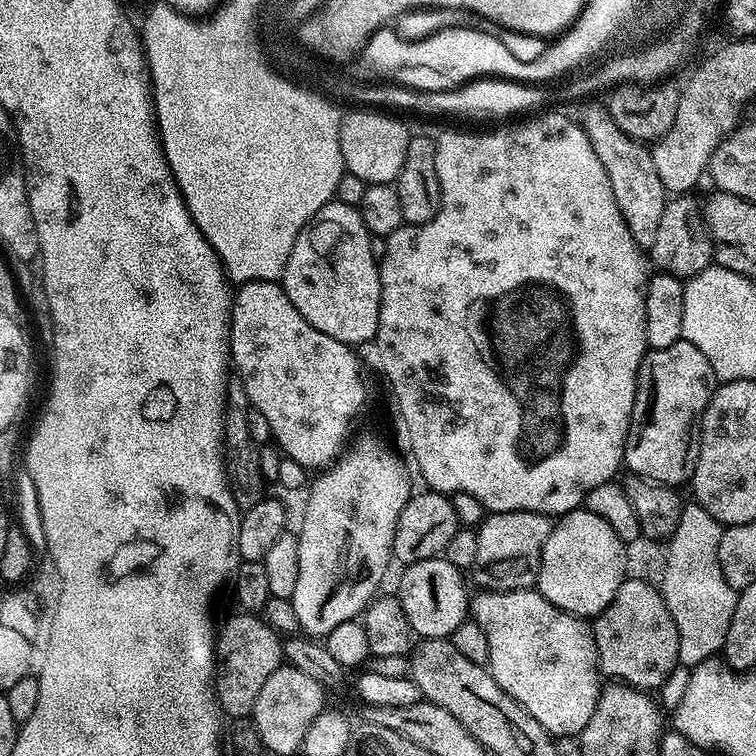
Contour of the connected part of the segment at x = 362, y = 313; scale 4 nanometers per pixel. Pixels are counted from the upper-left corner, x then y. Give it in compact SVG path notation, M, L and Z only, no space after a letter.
M333 202L322 206L318 214L298 234L294 242L294 250L290 250L290 258L284 267L282 283L284 293L294 302L298 314L314 326L314 330L322 330L330 338L349 346L375 341L376 331L380 325L380 265L378 252L372 249L374 237L369 232L366 222L362 222L359 208L351 208L348 204Z

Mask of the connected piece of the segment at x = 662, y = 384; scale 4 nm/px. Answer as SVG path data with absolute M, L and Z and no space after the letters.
M689 340L644 353L636 379L634 410L624 443L624 464L629 473L645 476L655 484L687 485L696 469L700 434L694 430L704 415L718 381L706 354Z

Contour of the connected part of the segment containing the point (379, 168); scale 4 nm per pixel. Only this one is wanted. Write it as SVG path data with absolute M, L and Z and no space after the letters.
M362 110L366 112L344 112L340 118L340 145L347 171L353 172L367 184L392 184L406 162L406 146L410 131L400 120L395 120L384 110Z

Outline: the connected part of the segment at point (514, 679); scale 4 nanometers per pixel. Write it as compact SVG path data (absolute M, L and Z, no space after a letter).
M532 588L477 593L470 600L470 616L486 633L486 642L490 645L486 667L494 682L498 682L498 686L502 686L502 690L522 705L552 737L579 737L586 722L590 722L590 714L594 714L602 687L589 621L563 612Z

